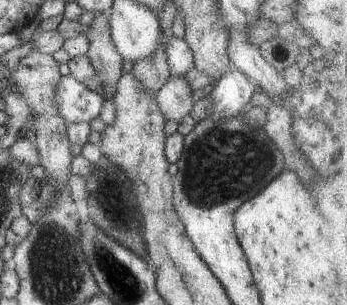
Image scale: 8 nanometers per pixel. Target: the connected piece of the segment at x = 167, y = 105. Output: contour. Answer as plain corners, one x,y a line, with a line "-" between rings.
173,76
167,80
167,83
156,93
156,100
165,121
180,122
187,114
191,114
196,101
193,100
192,87
182,76

